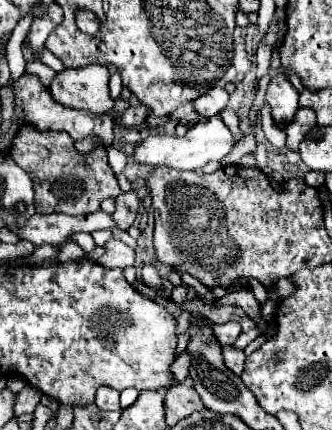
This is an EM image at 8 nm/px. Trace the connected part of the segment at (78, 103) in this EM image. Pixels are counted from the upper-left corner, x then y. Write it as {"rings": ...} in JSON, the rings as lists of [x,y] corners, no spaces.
{"rings":[[[98,64],[64,70],[50,84],[50,94],[54,100],[70,108],[108,114],[114,106],[114,100],[108,92],[108,78],[108,68]]]}

